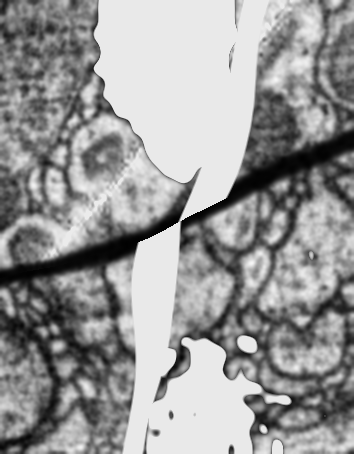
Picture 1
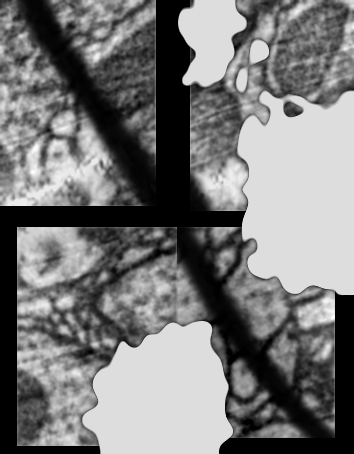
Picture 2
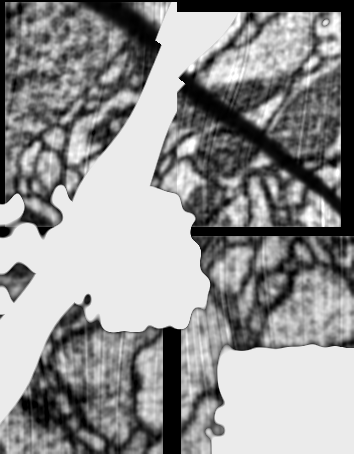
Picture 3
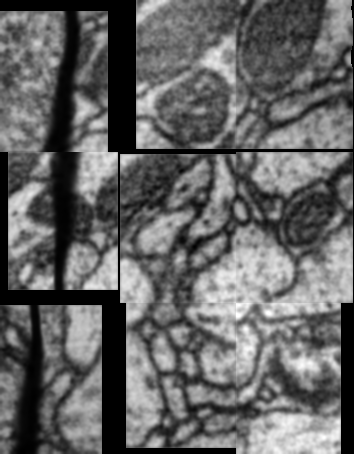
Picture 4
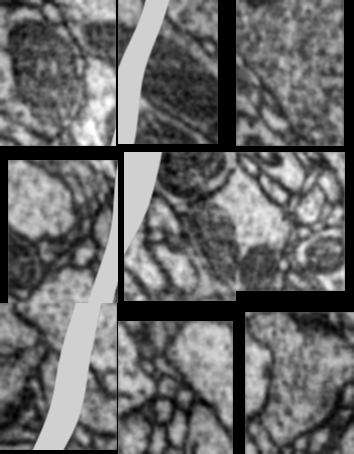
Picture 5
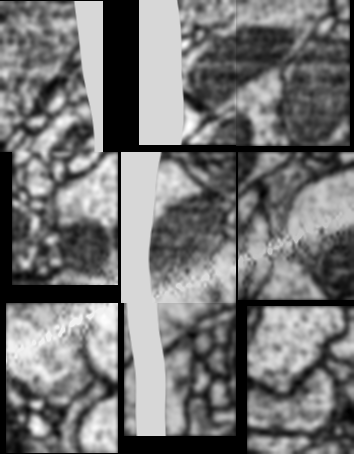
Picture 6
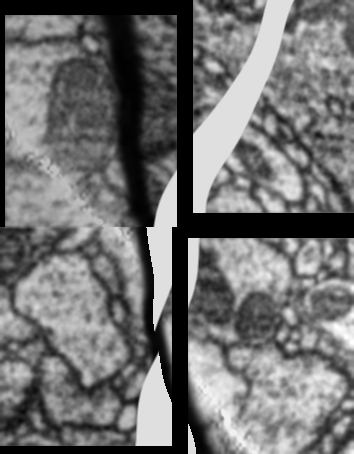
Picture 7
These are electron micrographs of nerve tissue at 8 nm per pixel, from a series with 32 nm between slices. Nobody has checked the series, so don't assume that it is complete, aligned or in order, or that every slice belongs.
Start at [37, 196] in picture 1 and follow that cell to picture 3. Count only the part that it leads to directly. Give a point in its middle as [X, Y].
[28, 157]

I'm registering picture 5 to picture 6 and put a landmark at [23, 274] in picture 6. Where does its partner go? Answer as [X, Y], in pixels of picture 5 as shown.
[319, 321]

